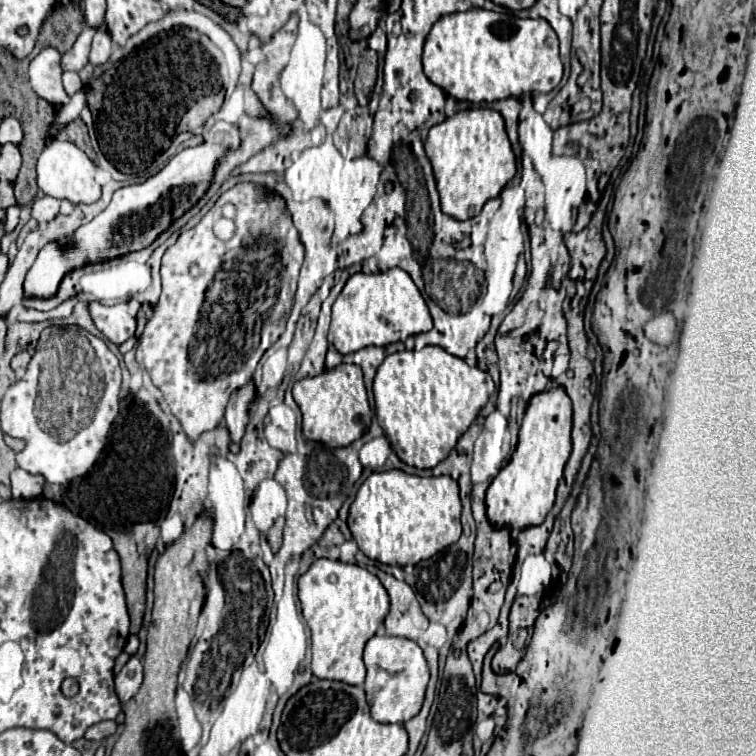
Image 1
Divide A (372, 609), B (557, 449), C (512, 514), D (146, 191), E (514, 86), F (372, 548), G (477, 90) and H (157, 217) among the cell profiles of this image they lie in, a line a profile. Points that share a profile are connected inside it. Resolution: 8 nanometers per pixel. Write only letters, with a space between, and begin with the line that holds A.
A
B C
D H
E G
F

